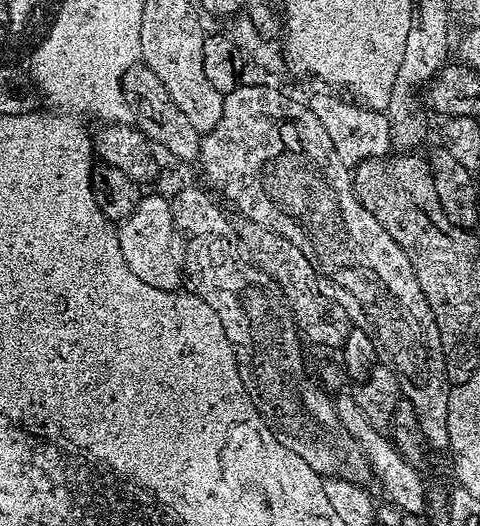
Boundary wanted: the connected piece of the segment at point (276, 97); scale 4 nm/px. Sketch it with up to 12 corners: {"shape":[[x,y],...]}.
{"shape":[[224,95],[197,164],[289,238],[446,449],[441,330],[308,105]]}

